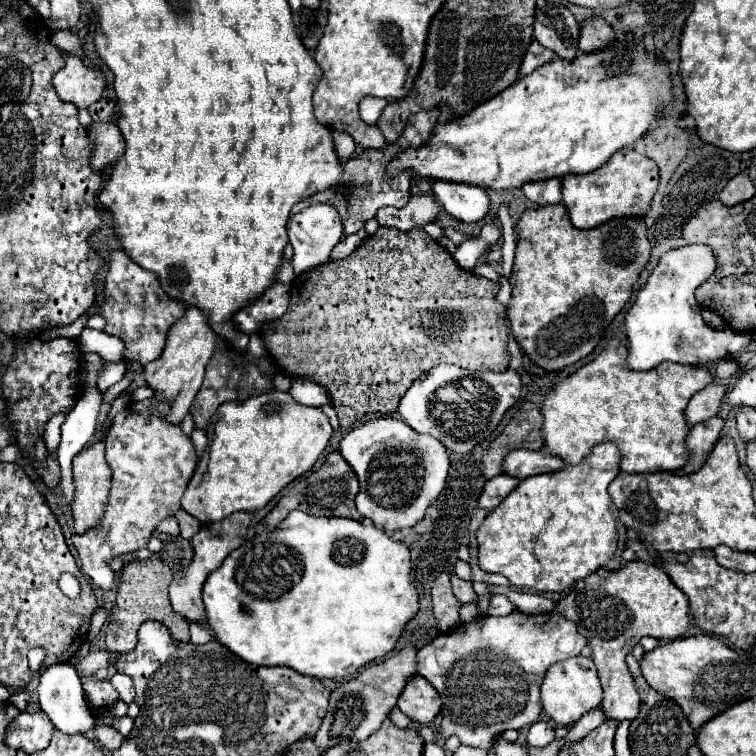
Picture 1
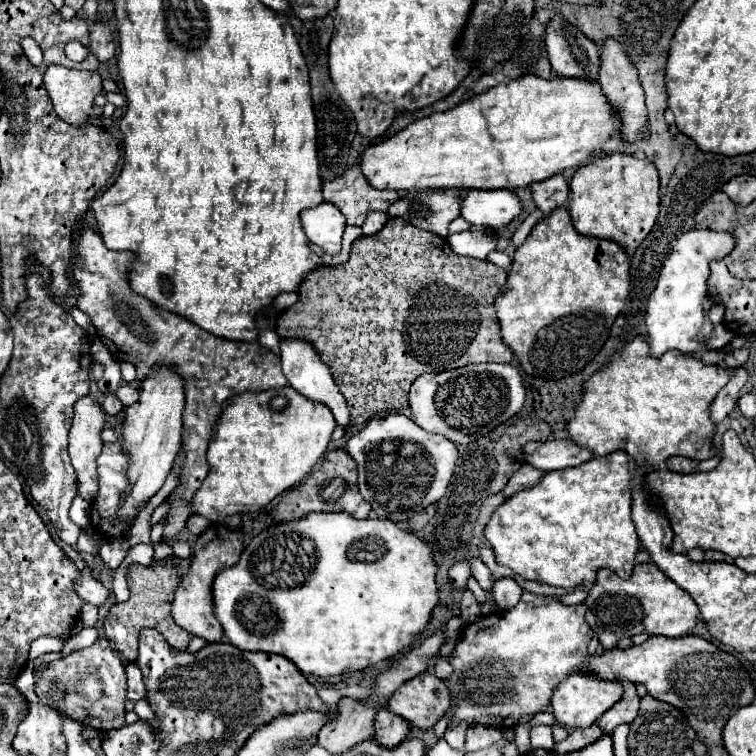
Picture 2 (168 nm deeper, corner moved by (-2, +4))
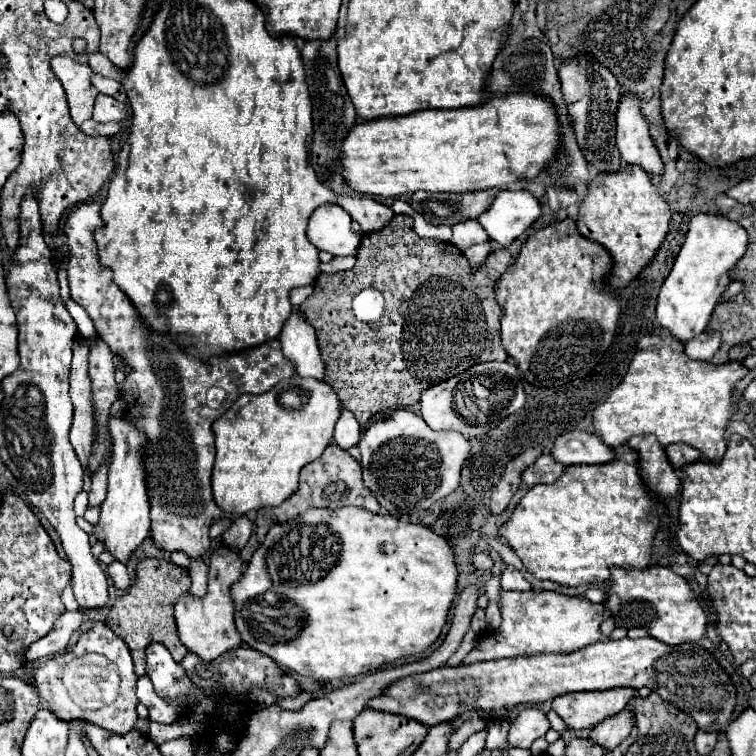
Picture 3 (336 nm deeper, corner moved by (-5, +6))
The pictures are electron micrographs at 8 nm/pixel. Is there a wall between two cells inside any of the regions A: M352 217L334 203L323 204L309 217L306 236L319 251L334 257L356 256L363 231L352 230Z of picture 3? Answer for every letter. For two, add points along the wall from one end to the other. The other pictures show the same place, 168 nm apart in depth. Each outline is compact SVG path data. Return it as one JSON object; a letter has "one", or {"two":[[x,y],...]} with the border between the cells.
{"A":"one"}

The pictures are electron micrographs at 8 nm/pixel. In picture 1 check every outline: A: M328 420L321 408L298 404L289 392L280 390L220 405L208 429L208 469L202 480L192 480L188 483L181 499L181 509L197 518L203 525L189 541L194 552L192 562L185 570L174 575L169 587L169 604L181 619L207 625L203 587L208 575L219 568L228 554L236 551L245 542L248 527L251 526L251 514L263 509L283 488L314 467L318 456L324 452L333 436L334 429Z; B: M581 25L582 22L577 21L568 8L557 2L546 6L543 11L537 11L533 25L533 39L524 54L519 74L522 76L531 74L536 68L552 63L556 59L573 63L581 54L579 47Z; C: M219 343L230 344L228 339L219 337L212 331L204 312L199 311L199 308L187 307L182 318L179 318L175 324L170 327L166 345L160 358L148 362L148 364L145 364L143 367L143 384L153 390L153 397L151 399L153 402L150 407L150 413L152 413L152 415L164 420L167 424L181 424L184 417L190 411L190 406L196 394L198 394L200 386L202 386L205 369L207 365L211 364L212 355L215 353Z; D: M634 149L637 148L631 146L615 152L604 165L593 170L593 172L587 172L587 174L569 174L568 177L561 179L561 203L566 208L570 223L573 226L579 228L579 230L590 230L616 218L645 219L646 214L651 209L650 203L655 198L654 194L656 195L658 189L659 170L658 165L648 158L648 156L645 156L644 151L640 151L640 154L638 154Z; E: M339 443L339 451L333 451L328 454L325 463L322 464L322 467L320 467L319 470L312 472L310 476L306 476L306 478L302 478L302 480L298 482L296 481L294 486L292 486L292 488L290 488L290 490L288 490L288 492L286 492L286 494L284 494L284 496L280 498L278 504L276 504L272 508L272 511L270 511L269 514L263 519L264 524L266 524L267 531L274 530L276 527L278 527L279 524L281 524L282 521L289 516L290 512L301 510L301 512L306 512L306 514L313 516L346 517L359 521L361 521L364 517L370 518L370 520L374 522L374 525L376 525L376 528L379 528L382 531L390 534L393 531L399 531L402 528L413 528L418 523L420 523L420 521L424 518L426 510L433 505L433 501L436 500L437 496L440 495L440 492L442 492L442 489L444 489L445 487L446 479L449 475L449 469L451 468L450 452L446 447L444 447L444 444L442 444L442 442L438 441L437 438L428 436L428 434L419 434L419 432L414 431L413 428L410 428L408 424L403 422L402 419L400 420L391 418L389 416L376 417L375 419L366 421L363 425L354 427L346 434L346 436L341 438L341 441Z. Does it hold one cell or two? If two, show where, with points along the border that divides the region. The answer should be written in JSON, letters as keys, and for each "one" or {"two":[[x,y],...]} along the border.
{"A":{"two":[[250,514],[240,510],[233,511],[219,521],[203,525]]},"B":{"two":[[532,39],[547,47],[557,58]]},"C":"one","D":"one","E":{"two":[[339,451],[358,480],[358,489],[354,502],[355,507],[365,516]]}}

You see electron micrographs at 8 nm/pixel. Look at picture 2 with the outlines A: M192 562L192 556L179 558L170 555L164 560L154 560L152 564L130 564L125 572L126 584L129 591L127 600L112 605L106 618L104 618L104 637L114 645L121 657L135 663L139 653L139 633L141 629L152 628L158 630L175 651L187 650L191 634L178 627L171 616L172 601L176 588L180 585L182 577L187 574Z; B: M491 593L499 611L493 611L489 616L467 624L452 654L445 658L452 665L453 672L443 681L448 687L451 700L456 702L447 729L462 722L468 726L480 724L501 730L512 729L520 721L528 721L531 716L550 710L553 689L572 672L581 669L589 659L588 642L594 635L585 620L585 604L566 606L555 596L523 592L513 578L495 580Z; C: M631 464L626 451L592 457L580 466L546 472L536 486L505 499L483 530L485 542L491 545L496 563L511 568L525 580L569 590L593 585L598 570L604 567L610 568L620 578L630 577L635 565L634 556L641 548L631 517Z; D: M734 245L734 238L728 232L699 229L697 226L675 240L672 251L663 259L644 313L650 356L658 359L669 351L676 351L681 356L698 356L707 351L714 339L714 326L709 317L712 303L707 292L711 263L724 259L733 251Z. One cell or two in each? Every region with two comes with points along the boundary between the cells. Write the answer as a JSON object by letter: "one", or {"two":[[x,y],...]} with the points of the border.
{"A":"one","B":{"two":[[523,592],[519,600],[512,607],[499,611]]},"C":"one","D":"one"}

